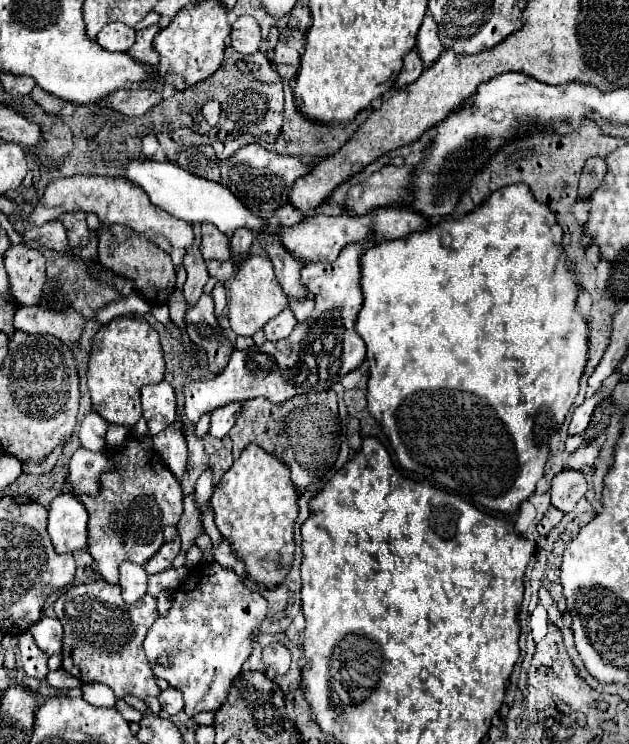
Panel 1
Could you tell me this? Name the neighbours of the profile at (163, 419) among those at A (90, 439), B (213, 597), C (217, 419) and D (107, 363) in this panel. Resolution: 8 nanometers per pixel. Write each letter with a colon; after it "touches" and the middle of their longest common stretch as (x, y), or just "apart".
A: apart
B: apart
C: apart
D: touches (140, 391)

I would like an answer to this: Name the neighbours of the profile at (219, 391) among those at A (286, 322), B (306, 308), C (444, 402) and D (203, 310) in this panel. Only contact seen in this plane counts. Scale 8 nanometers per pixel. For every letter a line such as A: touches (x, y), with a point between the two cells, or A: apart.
A: touches (283, 338)
B: touches (310, 313)
C: touches (362, 304)
D: touches (227, 363)

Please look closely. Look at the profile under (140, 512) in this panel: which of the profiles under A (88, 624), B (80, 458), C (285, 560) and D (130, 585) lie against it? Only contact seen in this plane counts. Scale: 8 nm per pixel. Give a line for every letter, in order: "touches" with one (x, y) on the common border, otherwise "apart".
A: touches (108, 582)
B: touches (104, 474)
C: apart
D: touches (122, 563)

